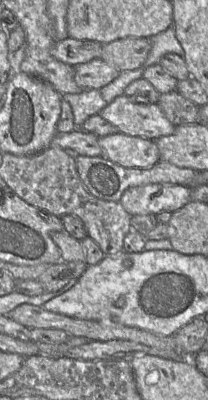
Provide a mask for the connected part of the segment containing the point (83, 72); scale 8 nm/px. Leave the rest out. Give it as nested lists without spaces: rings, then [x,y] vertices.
[[[101,58],[76,65],[74,72],[75,82],[82,90],[100,90],[121,73]]]

